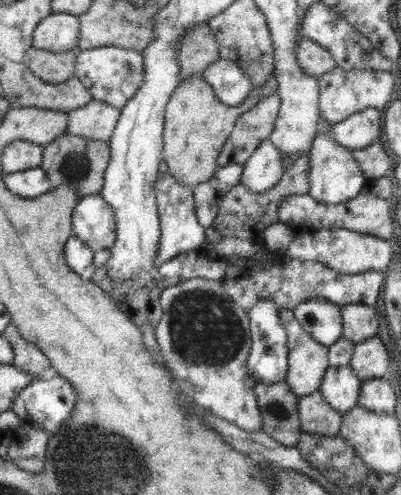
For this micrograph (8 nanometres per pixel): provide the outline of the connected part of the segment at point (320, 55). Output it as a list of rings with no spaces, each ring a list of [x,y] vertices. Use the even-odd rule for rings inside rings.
[[[305,36],[298,38],[295,57],[297,57],[299,67],[307,75],[315,78],[333,71],[337,67],[336,61],[329,51]]]

